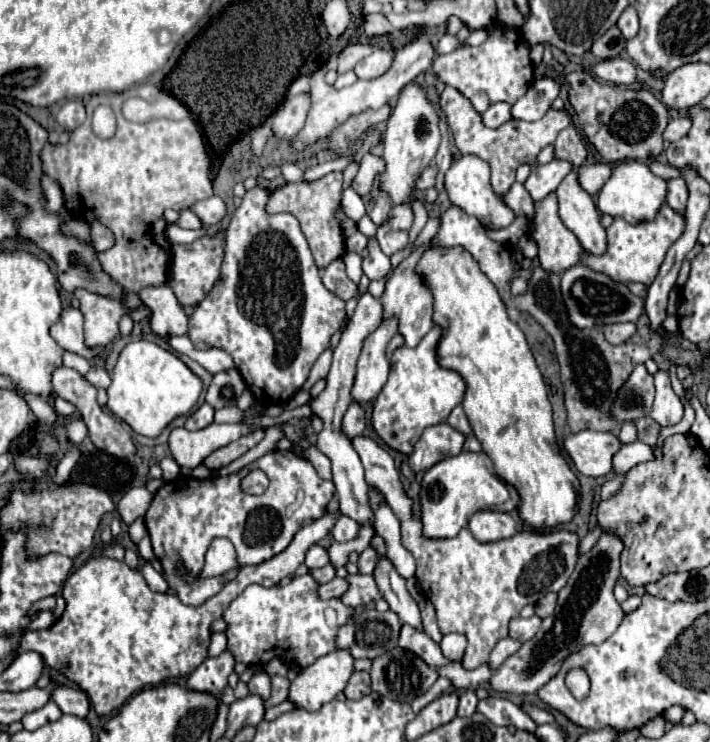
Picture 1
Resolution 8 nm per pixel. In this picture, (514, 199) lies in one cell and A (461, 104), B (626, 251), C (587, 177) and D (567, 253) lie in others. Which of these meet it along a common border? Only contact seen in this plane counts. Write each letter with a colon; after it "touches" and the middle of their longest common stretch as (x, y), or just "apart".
A: touches (508, 188)
B: apart
C: apart
D: touches (533, 210)

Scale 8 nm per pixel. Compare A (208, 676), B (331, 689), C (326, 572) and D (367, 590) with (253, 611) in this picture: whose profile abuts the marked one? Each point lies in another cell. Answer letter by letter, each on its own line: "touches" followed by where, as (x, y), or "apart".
A: touches (231, 654)
B: touches (318, 657)
C: touches (315, 578)
D: touches (346, 604)

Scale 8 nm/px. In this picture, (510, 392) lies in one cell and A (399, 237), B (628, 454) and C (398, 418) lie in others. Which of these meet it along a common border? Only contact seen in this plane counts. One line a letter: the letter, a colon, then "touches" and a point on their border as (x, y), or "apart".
A: apart
B: apart
C: touches (445, 367)

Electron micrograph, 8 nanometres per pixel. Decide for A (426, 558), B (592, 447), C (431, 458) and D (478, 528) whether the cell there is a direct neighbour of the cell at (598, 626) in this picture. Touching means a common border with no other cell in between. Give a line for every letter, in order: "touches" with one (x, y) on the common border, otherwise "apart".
A: touches (571, 573)
B: apart
C: apart
D: apart

